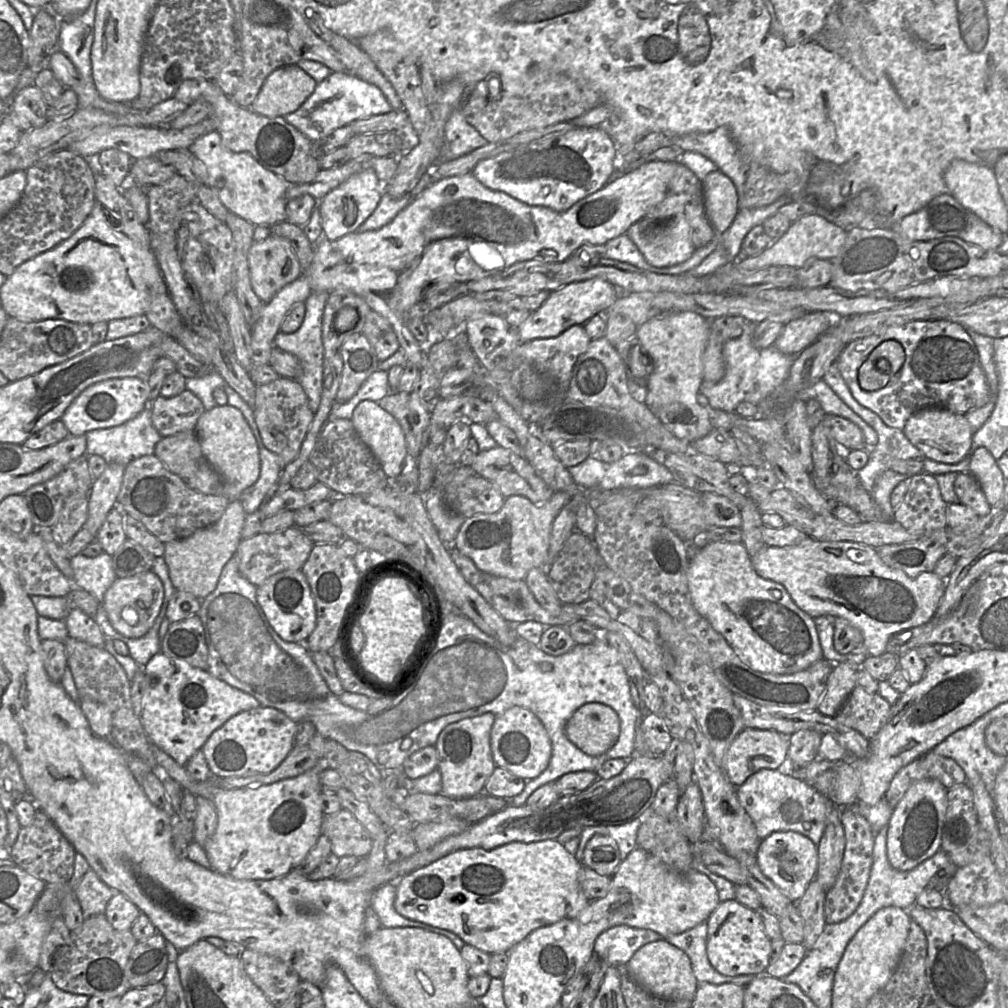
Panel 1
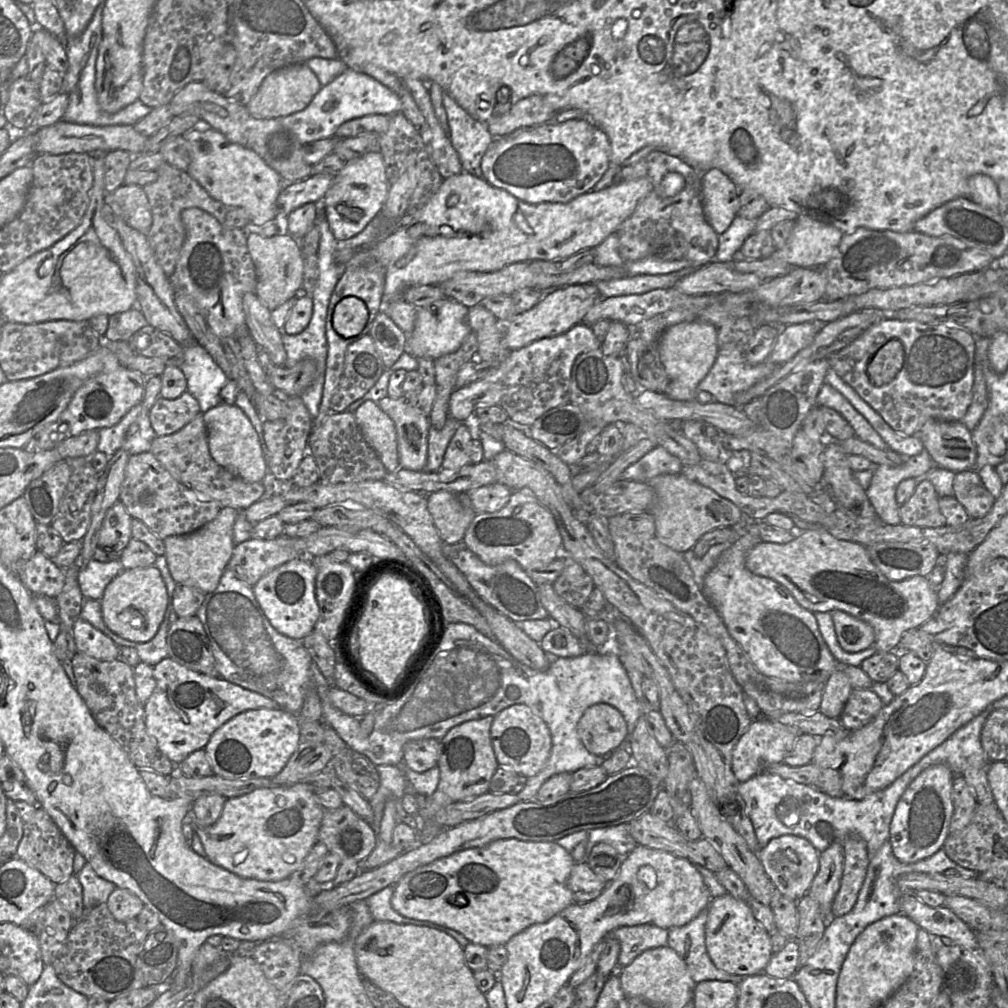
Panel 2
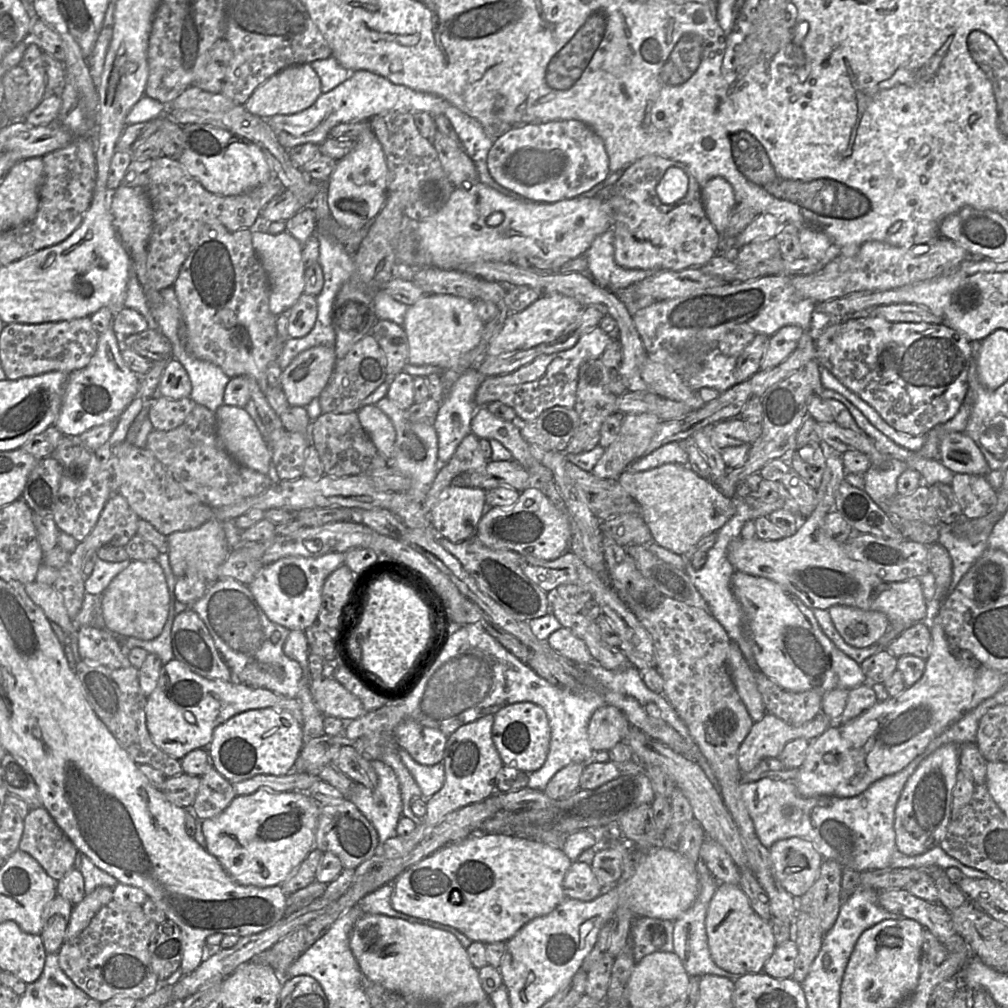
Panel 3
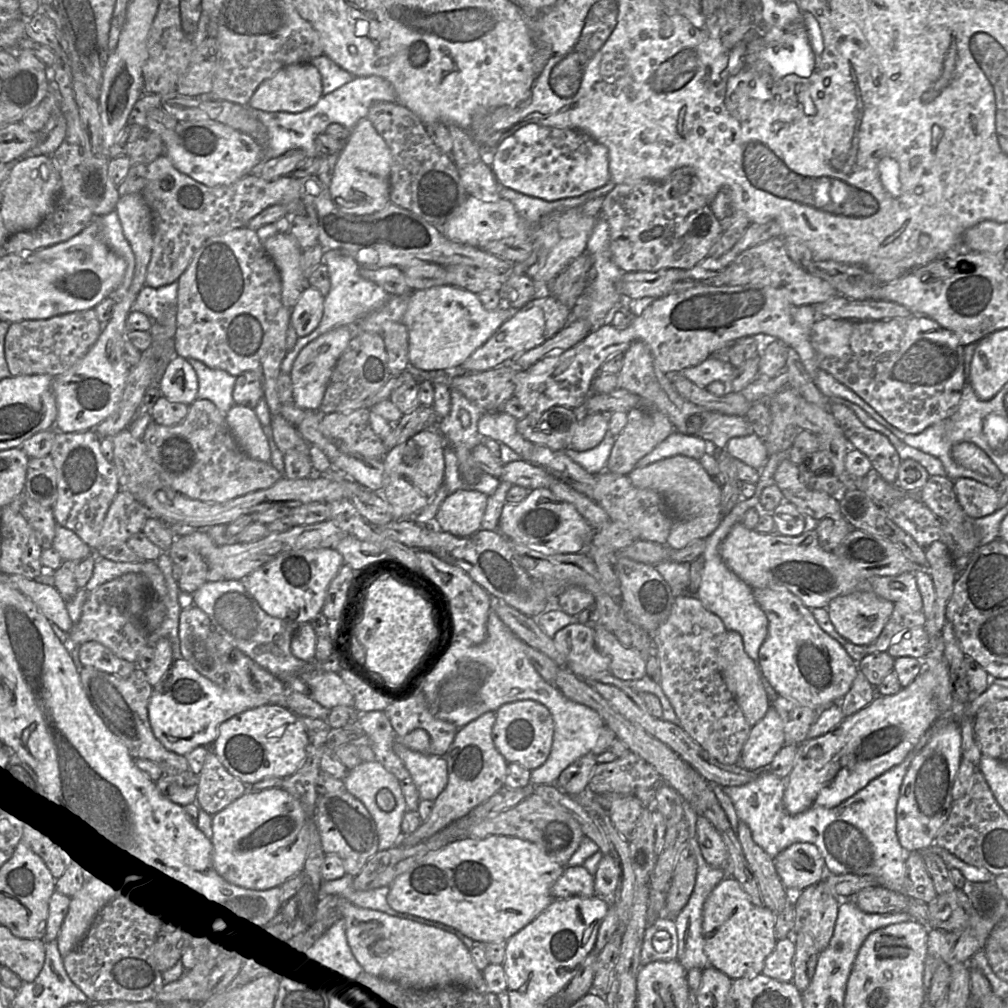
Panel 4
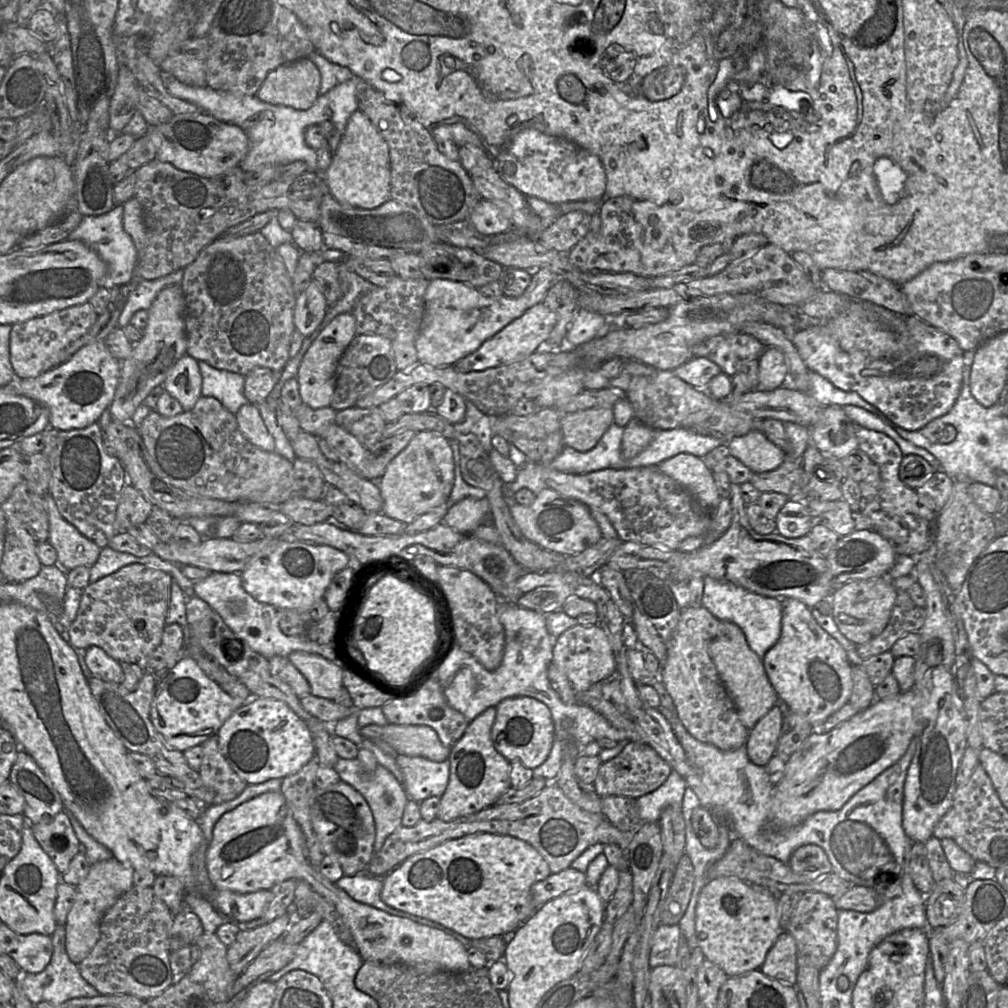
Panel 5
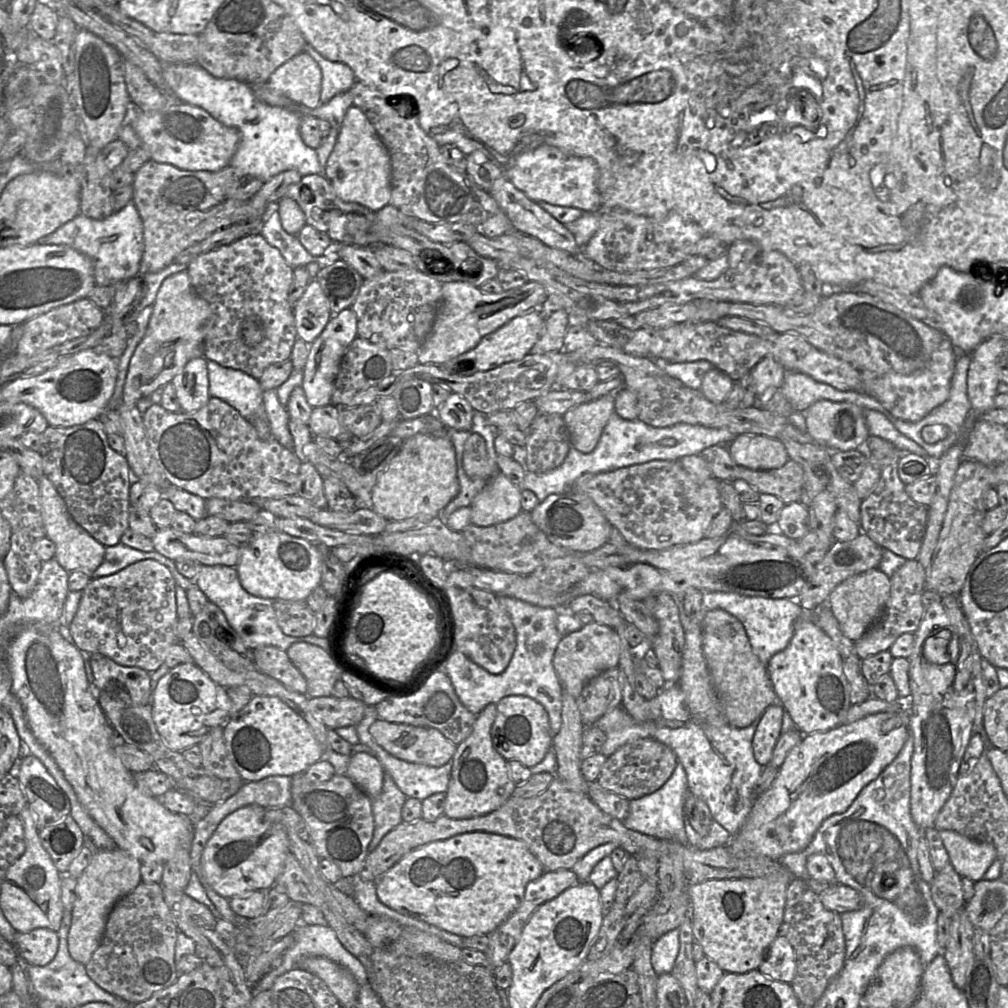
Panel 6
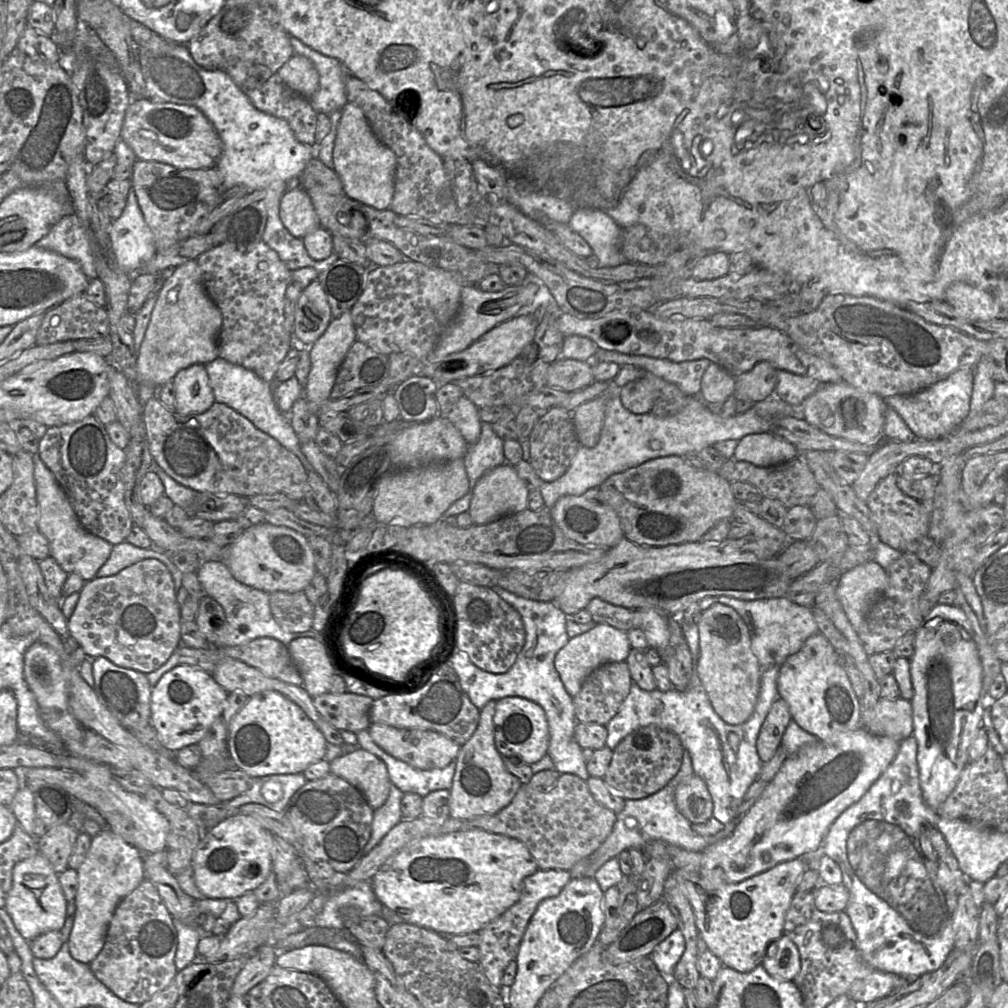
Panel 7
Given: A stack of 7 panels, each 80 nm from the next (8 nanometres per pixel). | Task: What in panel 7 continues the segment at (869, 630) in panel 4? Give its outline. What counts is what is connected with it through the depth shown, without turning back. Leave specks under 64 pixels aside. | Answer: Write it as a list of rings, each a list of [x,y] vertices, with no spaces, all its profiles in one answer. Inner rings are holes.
[[[874,560],[856,566],[837,580],[836,595],[856,632],[887,584],[885,570]]]

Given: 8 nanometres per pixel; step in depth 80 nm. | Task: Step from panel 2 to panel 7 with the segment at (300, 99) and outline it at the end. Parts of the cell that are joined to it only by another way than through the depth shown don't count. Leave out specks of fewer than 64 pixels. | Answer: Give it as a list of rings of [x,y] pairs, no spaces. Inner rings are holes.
[[[293,54],[277,71],[281,80],[293,91],[310,98],[318,89],[319,73],[310,59]]]

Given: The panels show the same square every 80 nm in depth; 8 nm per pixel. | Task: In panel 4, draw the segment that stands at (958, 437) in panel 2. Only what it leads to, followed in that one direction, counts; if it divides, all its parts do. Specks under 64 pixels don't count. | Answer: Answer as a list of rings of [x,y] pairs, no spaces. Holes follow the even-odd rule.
[[[970,442],[955,444],[951,456],[956,463],[966,469],[992,477],[1001,482],[1005,477],[989,456],[978,446]]]

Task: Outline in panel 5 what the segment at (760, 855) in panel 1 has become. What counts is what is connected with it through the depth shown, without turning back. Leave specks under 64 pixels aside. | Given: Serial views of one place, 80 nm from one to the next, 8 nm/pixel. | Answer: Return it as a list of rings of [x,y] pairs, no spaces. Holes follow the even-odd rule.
[[[814,844],[804,845],[795,850],[788,865],[794,873],[810,880],[832,873],[826,853]]]

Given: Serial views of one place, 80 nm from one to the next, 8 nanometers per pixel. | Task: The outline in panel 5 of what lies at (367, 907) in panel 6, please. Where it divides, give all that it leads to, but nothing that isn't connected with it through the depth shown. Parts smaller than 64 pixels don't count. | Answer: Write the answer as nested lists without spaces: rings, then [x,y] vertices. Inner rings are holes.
[[[357,874],[354,876],[344,875],[335,883],[335,885],[338,888],[342,889],[349,897],[351,897],[356,902],[379,909],[392,916],[410,919],[419,924],[442,930],[457,939],[466,949],[472,947],[472,940],[439,923],[432,922],[425,918],[414,916],[412,914],[402,912],[400,910],[396,910],[387,906],[381,900],[381,891],[383,888],[382,878],[373,877],[368,874]]]

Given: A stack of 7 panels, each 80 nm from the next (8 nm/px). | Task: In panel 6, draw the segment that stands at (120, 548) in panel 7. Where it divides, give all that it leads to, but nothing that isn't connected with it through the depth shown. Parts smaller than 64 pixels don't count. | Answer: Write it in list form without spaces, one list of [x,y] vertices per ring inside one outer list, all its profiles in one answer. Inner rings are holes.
[[[122,543],[115,546],[105,547],[105,555],[103,562],[93,572],[91,579],[99,578],[103,576],[109,576],[125,567],[142,560],[155,560],[162,565],[166,566],[171,572],[175,584],[184,589],[185,591],[194,583],[193,580],[187,579],[179,573],[175,566],[175,561],[159,554],[155,550],[152,552],[142,552],[131,547],[128,547]]]

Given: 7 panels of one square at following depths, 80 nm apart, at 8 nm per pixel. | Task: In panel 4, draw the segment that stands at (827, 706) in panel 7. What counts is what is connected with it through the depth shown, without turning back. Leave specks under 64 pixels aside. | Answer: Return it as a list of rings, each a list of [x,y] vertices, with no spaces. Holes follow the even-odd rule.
[[[753,589],[753,596],[768,619],[768,634],[757,665],[776,695],[800,706],[821,710],[839,703],[859,673],[857,663],[841,644],[824,632],[811,610],[794,594],[781,589]]]

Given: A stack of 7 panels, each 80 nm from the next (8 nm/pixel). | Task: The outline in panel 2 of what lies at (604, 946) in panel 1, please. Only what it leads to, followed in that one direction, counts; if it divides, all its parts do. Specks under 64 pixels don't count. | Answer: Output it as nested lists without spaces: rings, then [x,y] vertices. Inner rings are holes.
[[[653,924],[623,926],[610,932],[607,937],[614,937],[620,942],[620,954],[617,964],[626,967],[648,949],[668,946],[669,930]]]

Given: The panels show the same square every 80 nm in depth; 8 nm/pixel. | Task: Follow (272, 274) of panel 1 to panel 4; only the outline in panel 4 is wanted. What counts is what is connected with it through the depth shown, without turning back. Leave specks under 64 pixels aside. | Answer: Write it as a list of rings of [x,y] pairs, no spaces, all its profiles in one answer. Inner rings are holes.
[[[289,233],[271,236],[263,241],[263,246],[281,277],[281,301],[292,309],[306,287],[301,268],[302,249]]]

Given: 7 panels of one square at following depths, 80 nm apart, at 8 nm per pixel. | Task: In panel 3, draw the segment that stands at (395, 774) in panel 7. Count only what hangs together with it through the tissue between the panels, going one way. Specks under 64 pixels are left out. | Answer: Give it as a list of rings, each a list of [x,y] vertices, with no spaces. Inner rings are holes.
[[[399,748],[399,756],[421,790],[422,797],[429,799],[437,793],[445,781],[443,761],[432,766],[417,763],[407,751]]]

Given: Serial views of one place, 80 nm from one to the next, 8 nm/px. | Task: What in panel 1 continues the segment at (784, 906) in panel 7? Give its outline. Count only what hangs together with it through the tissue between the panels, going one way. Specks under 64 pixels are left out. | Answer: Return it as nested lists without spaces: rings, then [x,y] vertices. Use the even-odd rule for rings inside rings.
[[[736,899],[720,902],[707,919],[706,951],[710,964],[725,976],[763,976],[769,965],[771,940],[754,910]]]

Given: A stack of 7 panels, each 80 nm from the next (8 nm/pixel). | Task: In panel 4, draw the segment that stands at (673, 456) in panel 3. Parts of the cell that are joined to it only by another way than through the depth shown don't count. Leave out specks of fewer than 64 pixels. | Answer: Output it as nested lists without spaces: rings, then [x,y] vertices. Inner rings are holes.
[[[674,431],[659,443],[651,452],[642,457],[634,469],[643,468],[655,462],[676,455],[683,455],[699,460],[710,452],[712,443],[692,435],[685,435]]]

